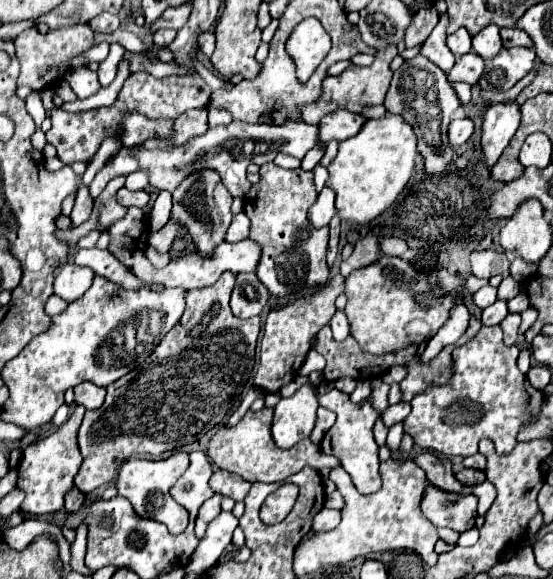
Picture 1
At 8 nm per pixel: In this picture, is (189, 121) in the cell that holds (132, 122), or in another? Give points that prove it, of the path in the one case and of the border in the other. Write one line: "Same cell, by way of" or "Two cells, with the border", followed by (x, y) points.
Two cells, with the border (138, 148), (139, 144), (142, 144), (144, 141), (146, 141), (146, 139), (151, 139), (155, 137), (170, 138), (173, 129), (173, 120)

